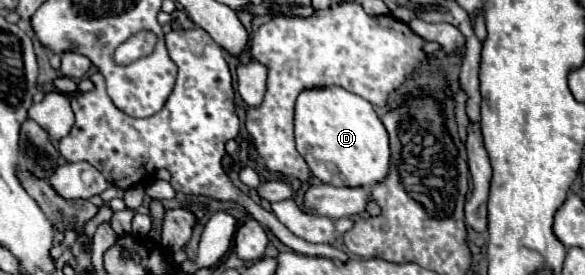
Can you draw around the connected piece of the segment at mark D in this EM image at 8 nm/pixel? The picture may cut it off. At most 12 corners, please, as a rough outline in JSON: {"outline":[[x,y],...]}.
{"outline":[[345,88],[301,92],[295,142],[333,186],[389,174],[389,136]]}

